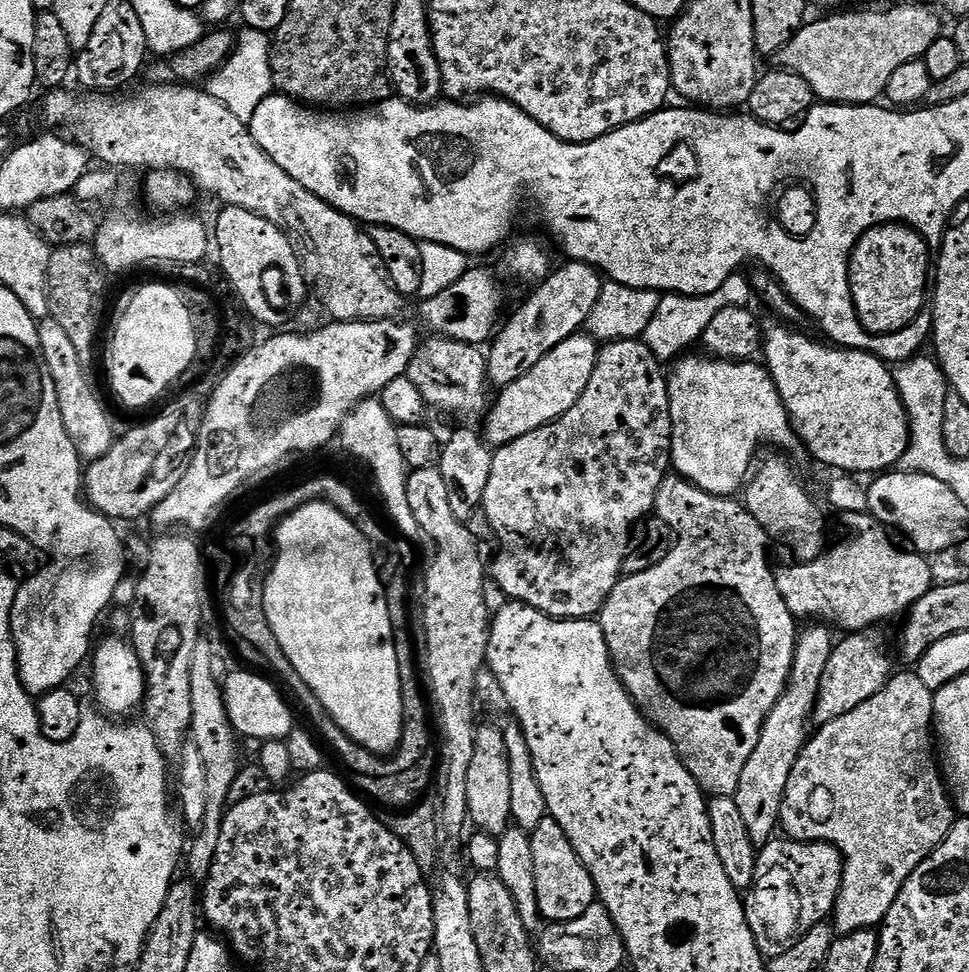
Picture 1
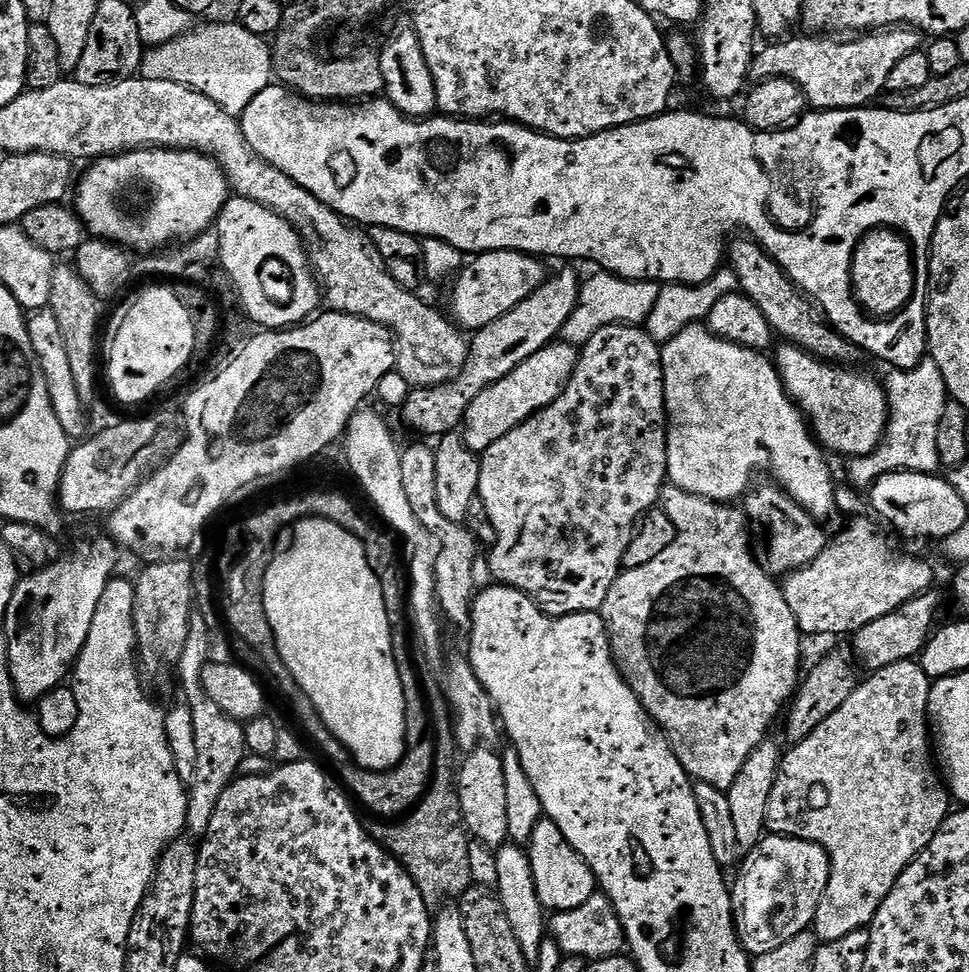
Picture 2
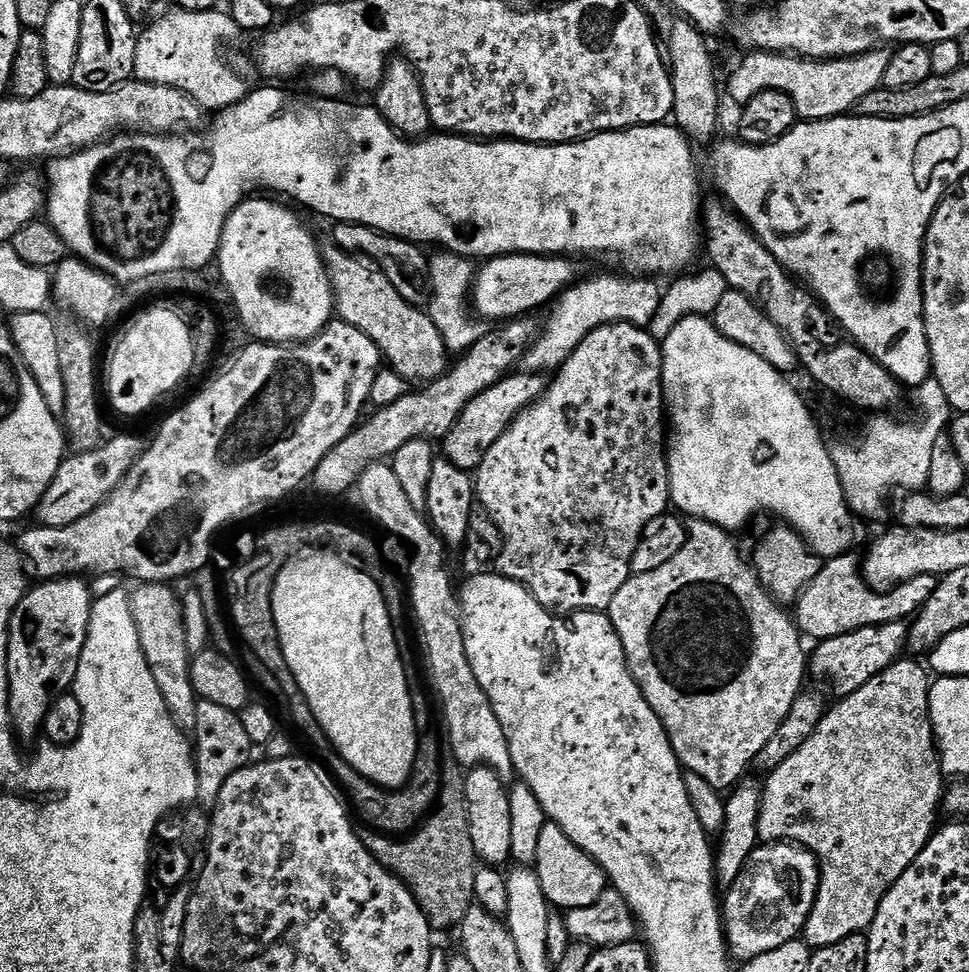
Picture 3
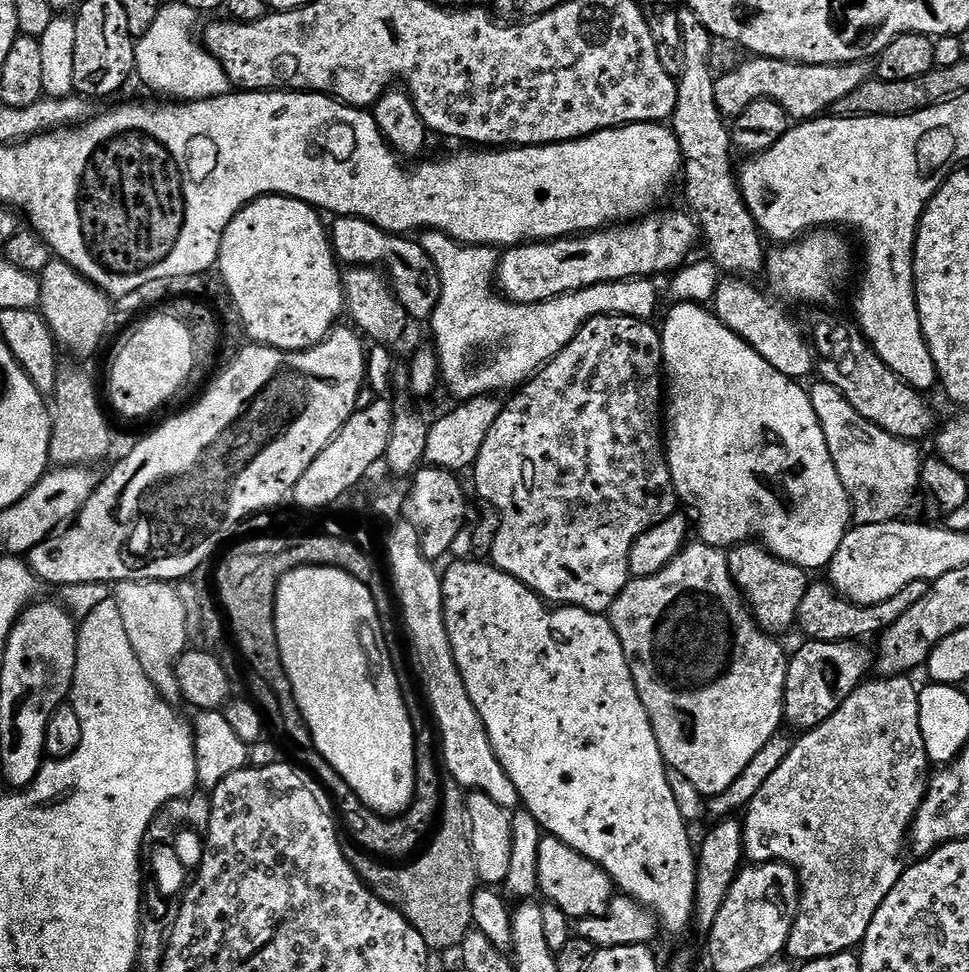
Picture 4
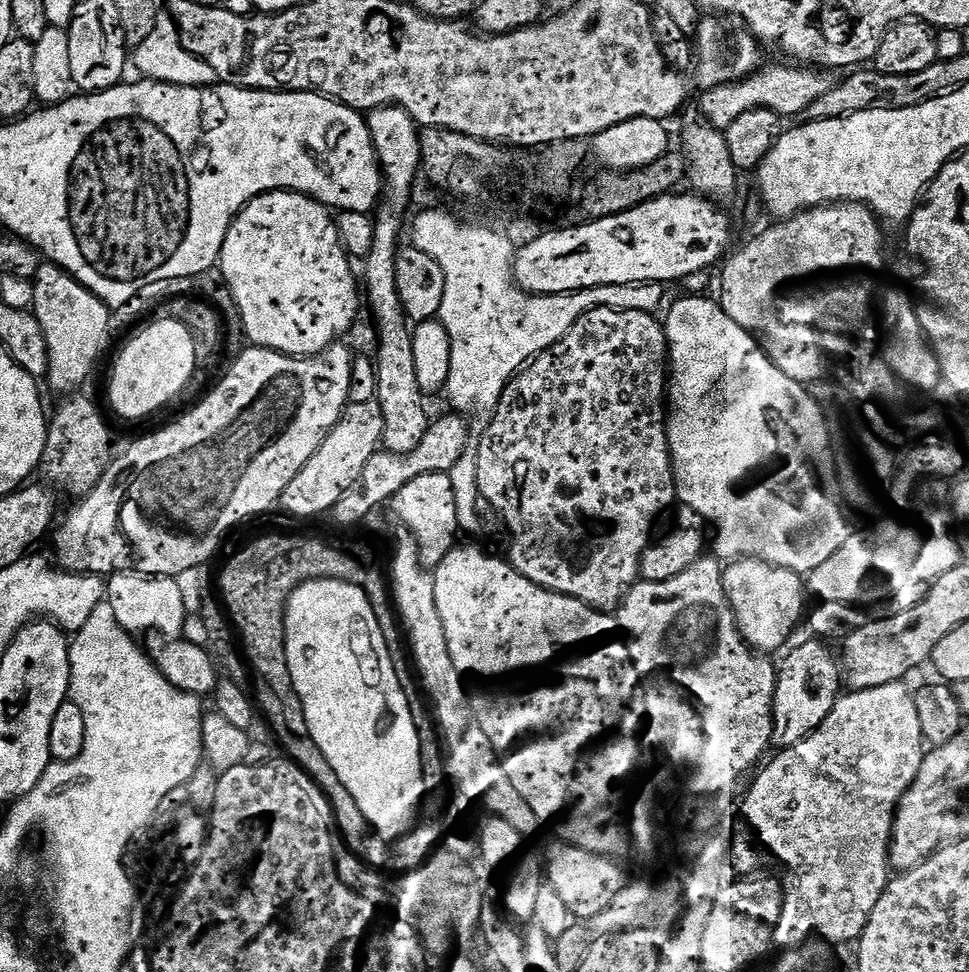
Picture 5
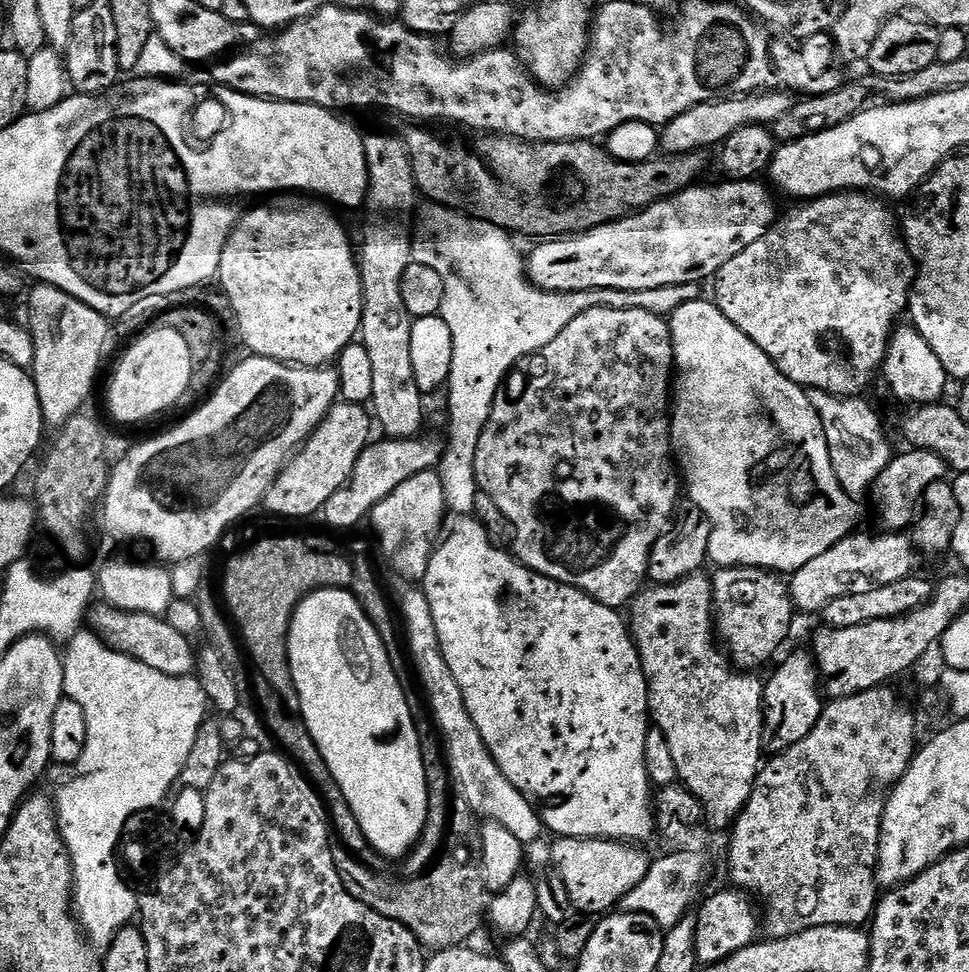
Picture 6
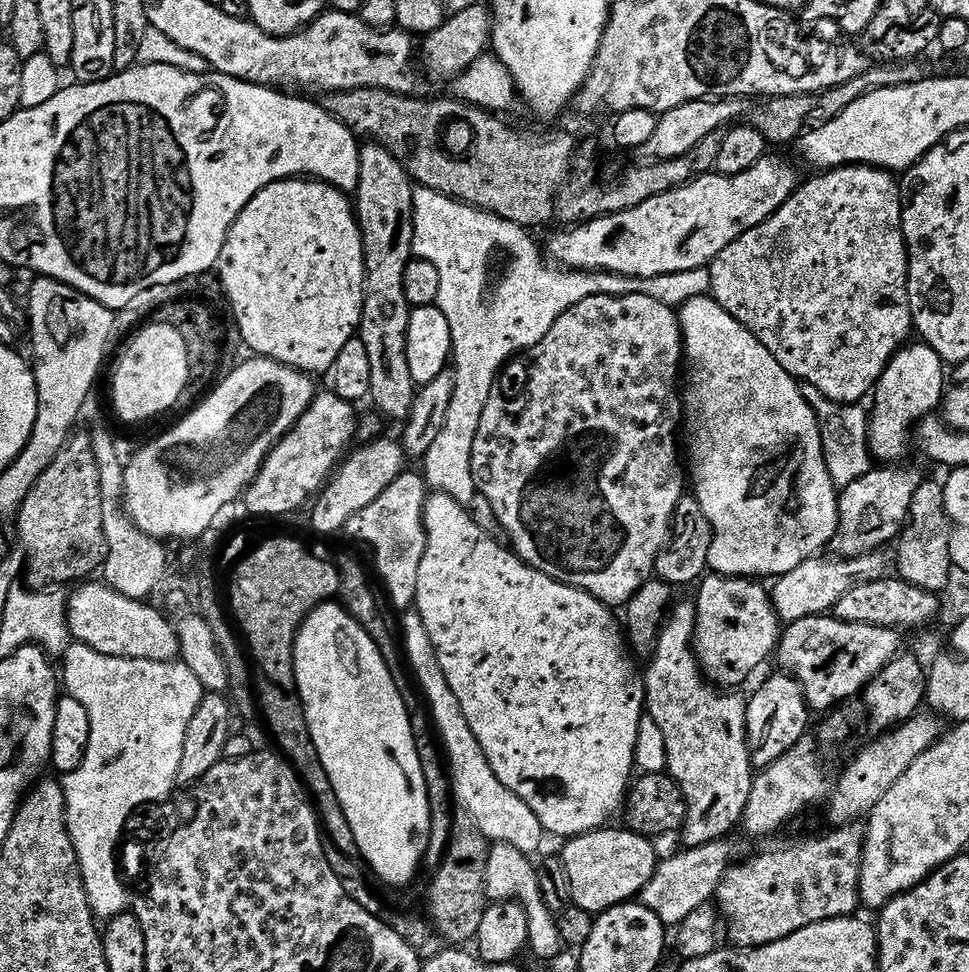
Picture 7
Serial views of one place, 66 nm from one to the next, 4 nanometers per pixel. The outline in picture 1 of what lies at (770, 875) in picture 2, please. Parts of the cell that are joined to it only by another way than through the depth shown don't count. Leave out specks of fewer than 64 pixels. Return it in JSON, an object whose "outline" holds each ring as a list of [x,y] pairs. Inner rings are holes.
{"outline":[[[773,838],[759,849],[756,879],[743,897],[748,925],[768,954],[788,949],[815,924],[821,924],[833,915],[844,873],[844,858],[836,845],[780,839]]]}

